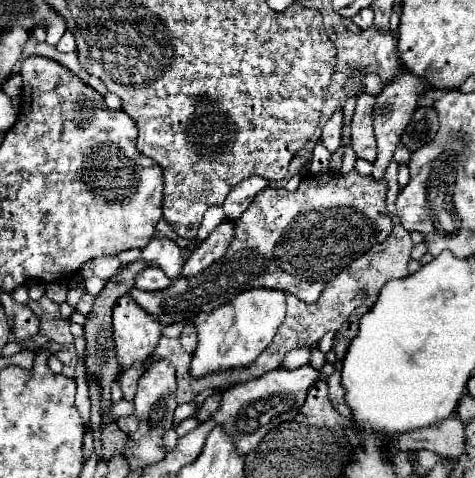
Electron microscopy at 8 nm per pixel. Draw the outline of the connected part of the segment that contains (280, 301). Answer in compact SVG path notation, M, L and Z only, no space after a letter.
M251 288L237 294L227 304L195 318L197 350L193 352L191 376L201 378L207 374L223 372L233 366L249 366L273 340L285 318L285 292L271 288Z

